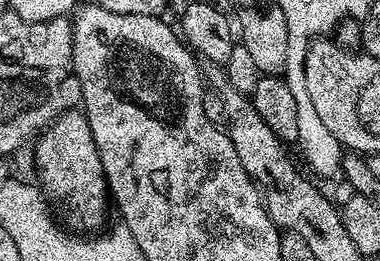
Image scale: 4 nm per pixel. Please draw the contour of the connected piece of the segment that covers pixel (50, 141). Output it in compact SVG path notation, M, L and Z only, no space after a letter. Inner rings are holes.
M76 109L58 115L34 140L34 147L38 182L48 200L52 204L59 203L63 210L62 222L75 233L98 232L107 219L109 190L86 114Z

